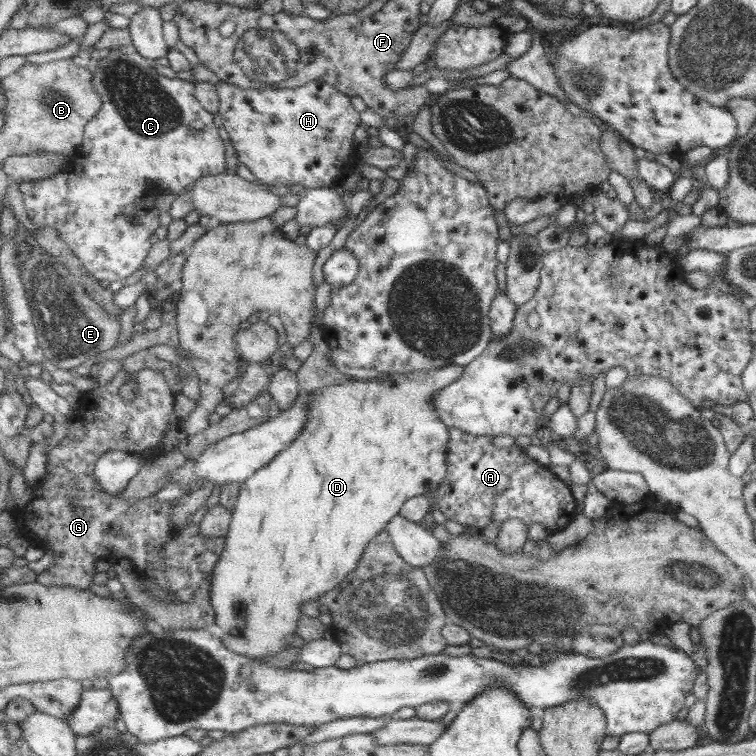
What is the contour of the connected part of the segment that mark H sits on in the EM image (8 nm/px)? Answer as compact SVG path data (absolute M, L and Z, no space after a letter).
M215 78L211 83L216 87L219 96L218 113L222 117L222 126L229 134L240 162L259 183L285 187L290 184L301 184L307 189L333 187L337 180L353 172L362 161L360 150L354 147L361 114L353 108L351 98L335 88L335 85L317 80L297 88L271 89L262 81L250 88L243 88Z

